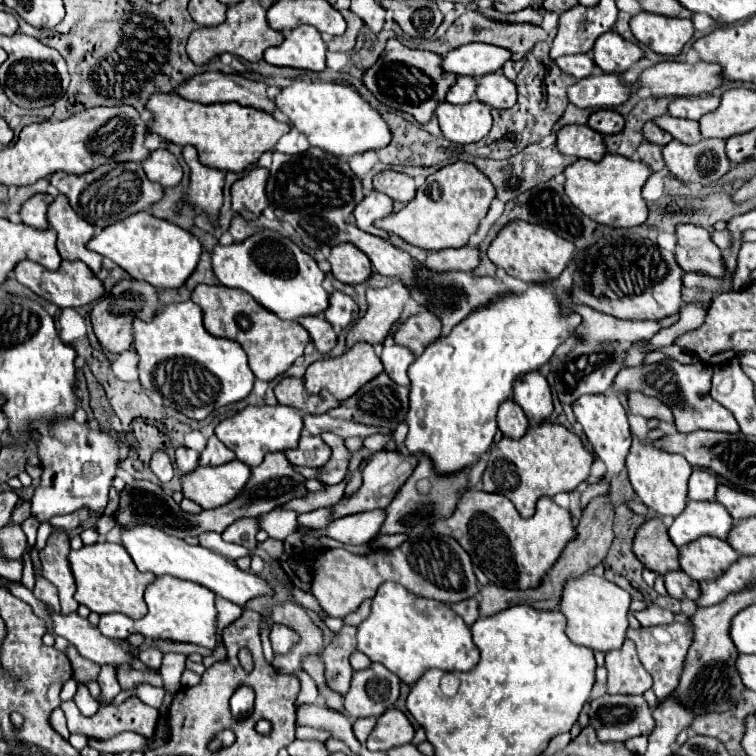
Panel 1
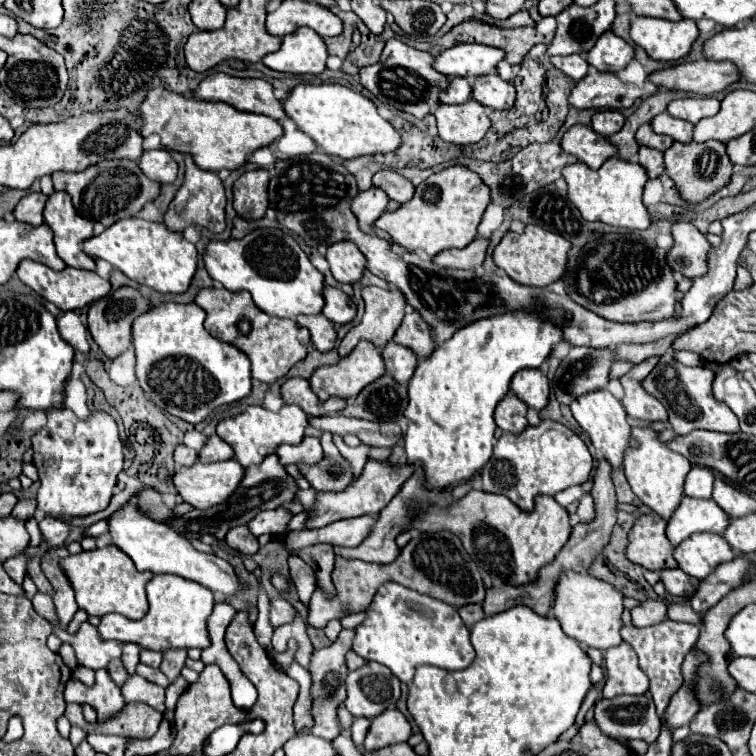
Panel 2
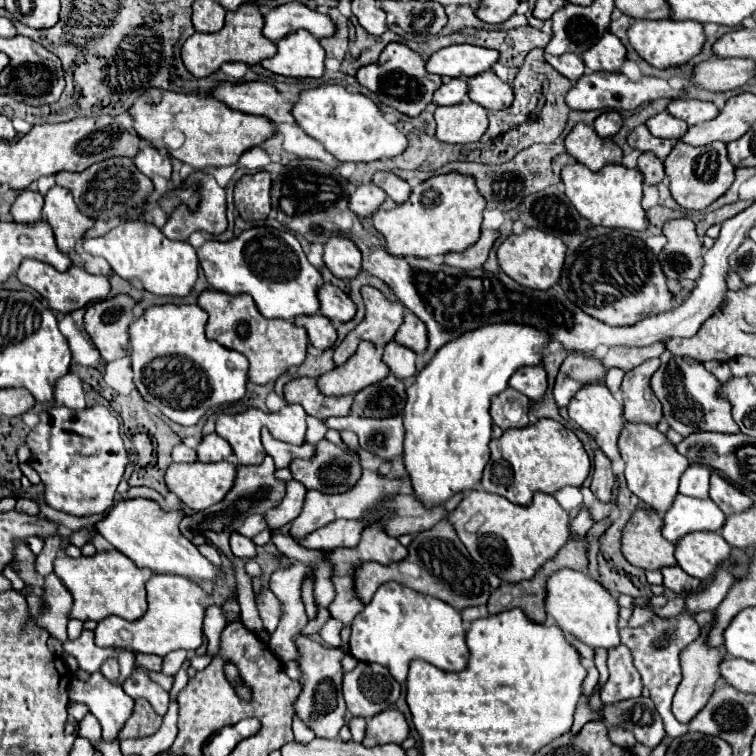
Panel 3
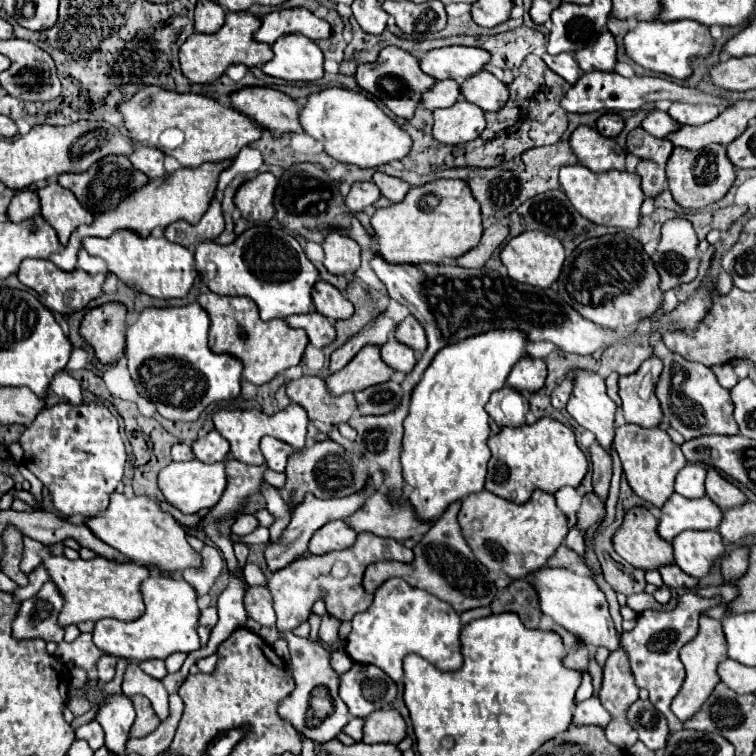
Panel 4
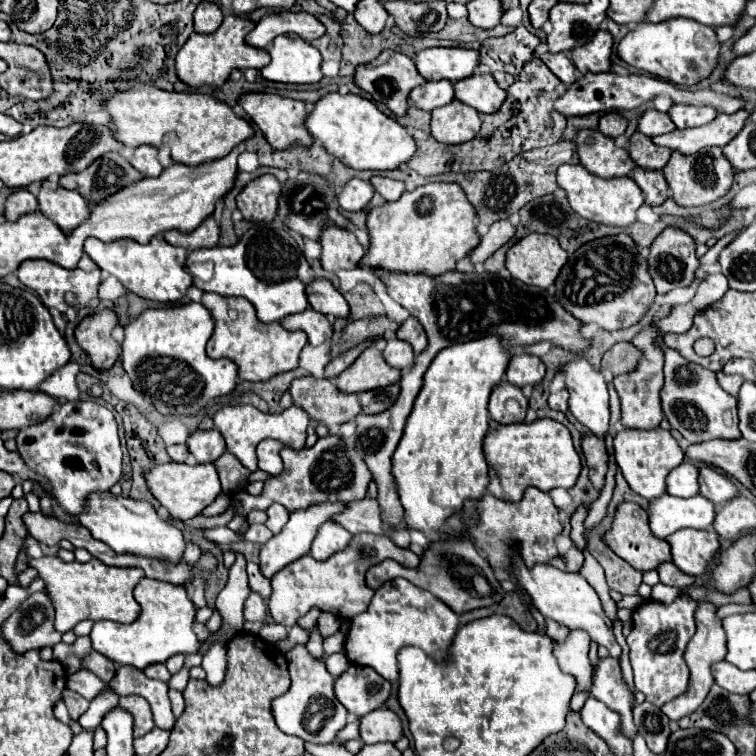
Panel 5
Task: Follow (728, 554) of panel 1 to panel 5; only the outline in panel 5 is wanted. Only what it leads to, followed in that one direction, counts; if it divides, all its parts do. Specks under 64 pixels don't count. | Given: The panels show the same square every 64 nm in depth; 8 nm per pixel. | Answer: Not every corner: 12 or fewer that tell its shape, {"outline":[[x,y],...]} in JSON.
{"outline":[[682,528],[668,536],[672,562],[702,576],[720,550],[712,528]]}

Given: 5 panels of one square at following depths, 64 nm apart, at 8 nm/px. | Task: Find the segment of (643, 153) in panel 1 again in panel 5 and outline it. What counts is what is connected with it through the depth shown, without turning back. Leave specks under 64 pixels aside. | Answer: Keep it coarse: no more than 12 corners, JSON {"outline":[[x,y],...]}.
{"outline":[[636,168],[632,178],[648,206],[670,196],[662,172]]}

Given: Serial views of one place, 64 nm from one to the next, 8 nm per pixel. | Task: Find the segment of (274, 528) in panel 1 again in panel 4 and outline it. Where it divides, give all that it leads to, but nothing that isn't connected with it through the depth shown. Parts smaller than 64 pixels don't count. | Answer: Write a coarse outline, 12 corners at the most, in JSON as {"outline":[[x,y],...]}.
{"outline":[[252,514],[236,518],[232,532],[250,534],[258,520]]}

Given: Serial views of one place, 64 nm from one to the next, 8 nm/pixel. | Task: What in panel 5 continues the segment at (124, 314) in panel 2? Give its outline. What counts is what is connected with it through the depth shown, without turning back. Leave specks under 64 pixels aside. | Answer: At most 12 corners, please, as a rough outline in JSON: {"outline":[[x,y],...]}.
{"outline":[[112,310],[84,318],[74,330],[92,368],[110,370],[118,360]]}

